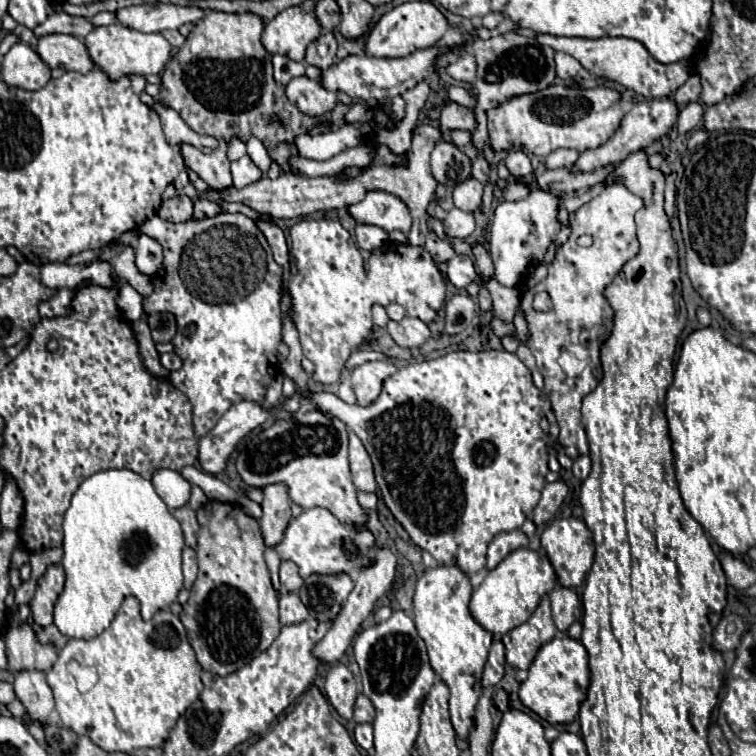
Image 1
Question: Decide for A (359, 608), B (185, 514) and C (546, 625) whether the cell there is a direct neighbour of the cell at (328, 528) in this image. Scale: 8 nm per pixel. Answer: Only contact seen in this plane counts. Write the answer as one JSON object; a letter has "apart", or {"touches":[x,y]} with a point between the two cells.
{"A":{"touches":[368,564]},"B":"apart","C":"apart"}

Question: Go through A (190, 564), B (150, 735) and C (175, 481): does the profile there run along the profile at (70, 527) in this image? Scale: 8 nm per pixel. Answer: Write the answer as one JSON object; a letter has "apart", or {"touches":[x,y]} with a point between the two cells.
{"A":{"touches":[181,567]},"B":{"touches":[112,620]},"C":{"touches":[160,496]}}

